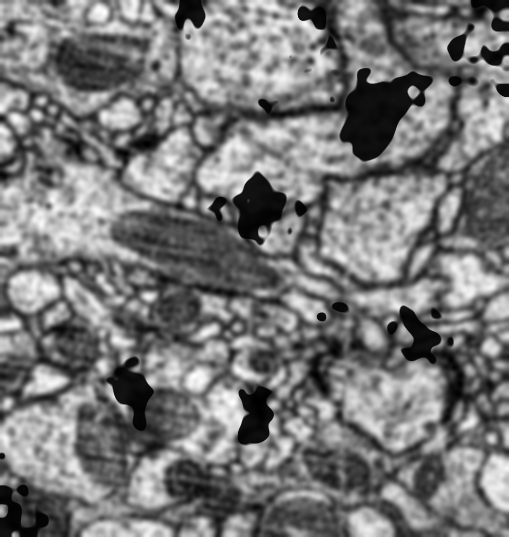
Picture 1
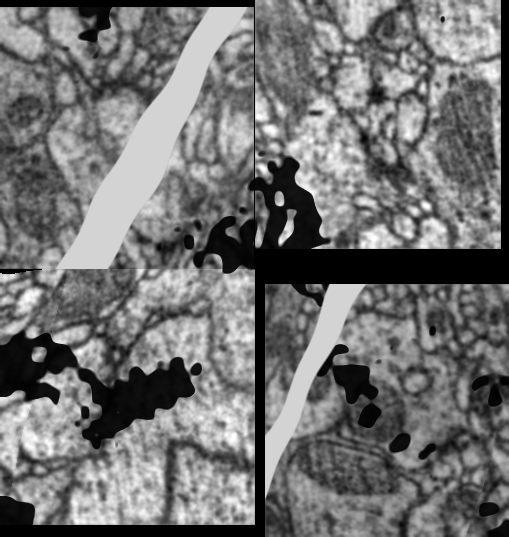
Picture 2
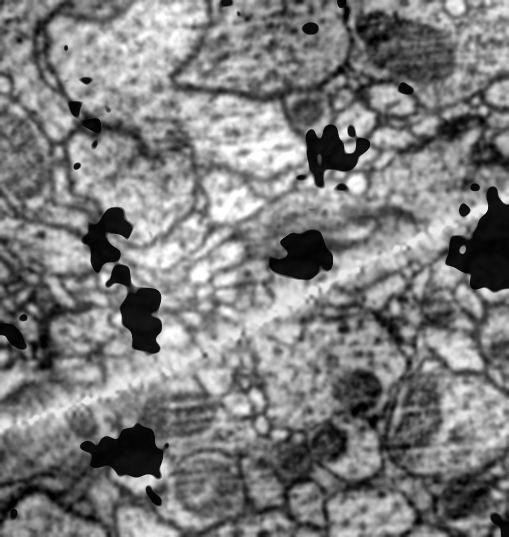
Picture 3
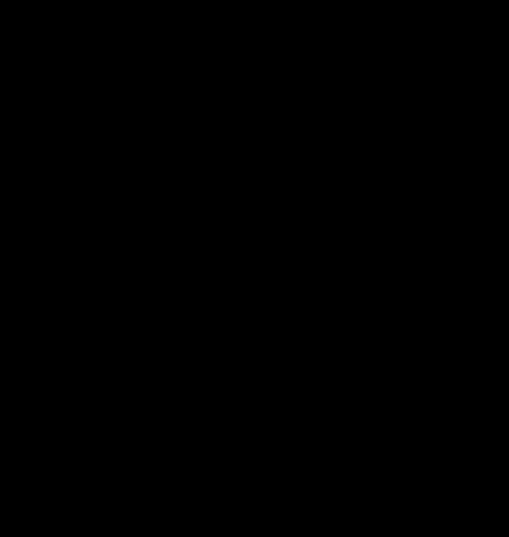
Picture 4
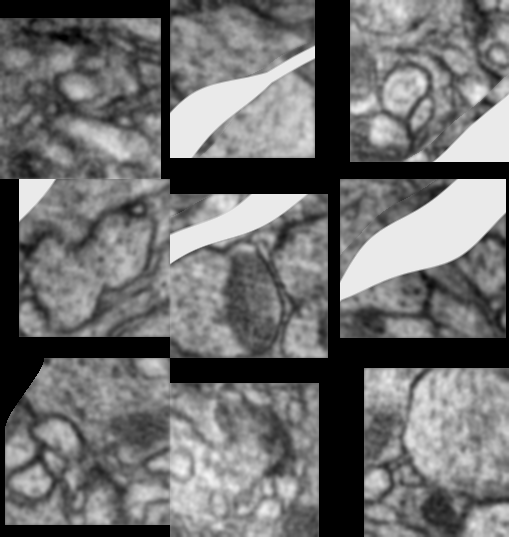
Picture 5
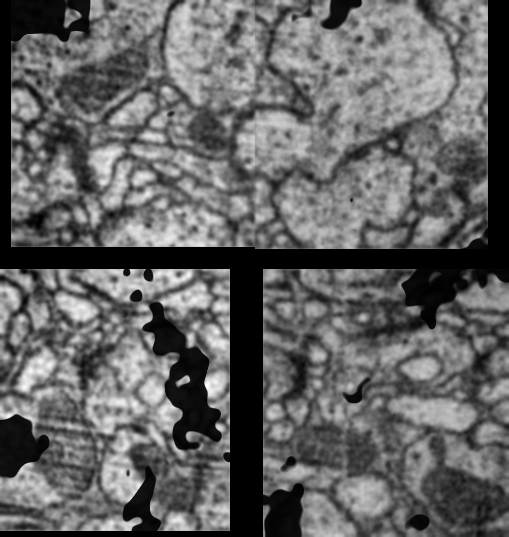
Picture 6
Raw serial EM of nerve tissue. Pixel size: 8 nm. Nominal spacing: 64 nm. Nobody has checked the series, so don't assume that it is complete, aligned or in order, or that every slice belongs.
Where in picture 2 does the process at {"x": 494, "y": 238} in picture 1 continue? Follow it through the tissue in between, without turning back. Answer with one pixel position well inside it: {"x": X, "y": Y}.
{"x": 91, "y": 283}

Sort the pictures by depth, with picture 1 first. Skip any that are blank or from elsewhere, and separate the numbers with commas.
1, 2, 3, 5, 6

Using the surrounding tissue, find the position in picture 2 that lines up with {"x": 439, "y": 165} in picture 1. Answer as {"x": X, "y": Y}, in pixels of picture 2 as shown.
{"x": 116, "y": 344}

